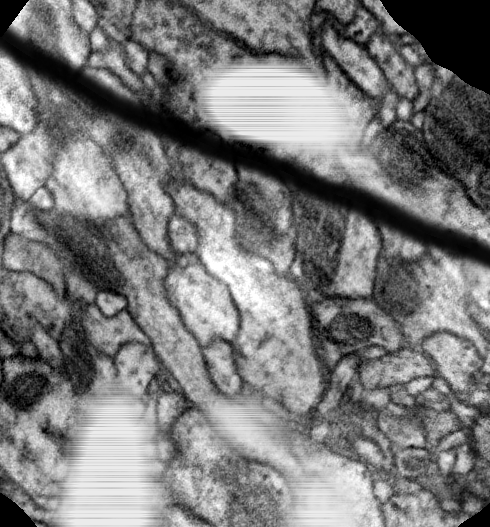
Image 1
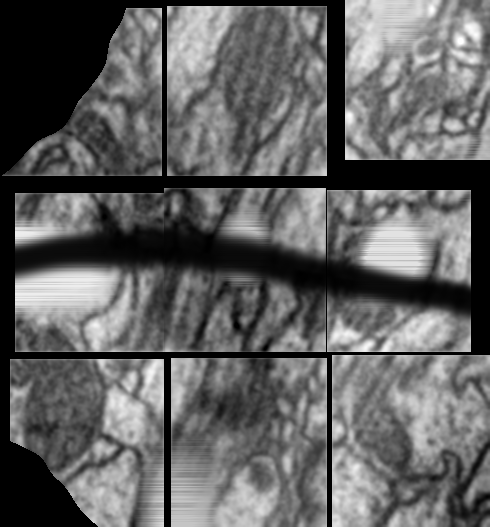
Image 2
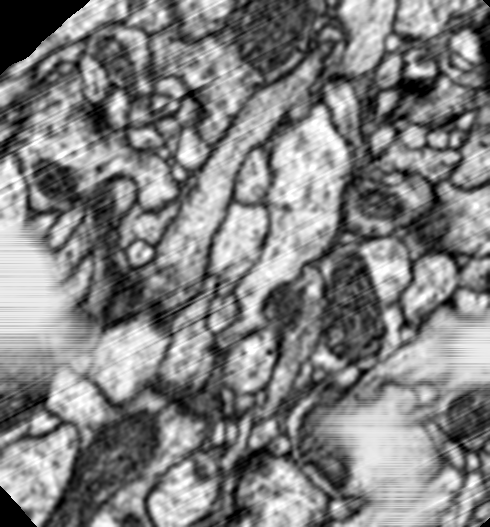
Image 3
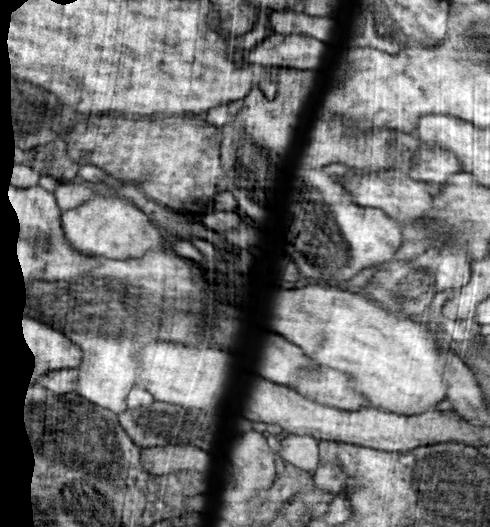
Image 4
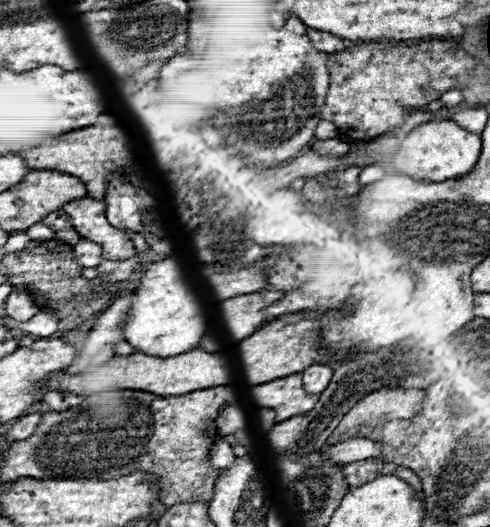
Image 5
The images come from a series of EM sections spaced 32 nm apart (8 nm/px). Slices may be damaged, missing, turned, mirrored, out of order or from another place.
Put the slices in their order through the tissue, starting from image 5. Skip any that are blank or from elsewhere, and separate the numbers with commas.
5, 4, 3, 2, 1

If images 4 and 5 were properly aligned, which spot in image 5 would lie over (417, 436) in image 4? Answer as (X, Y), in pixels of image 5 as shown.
(151, 381)

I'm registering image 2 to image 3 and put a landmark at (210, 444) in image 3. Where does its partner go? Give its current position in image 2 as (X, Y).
(268, 444)

